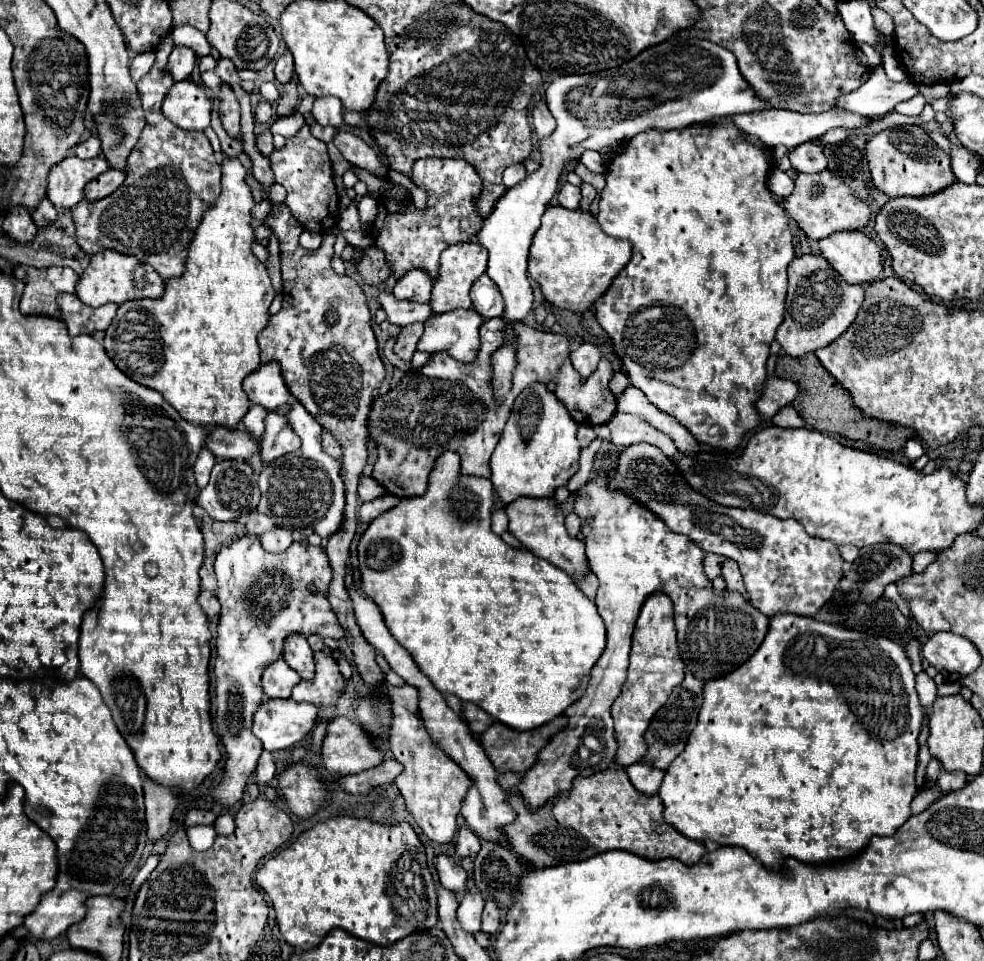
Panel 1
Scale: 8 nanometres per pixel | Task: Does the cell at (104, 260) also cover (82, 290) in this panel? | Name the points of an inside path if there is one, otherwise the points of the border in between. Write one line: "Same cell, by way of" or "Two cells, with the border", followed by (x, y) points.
Same cell, by way of (99, 275)

